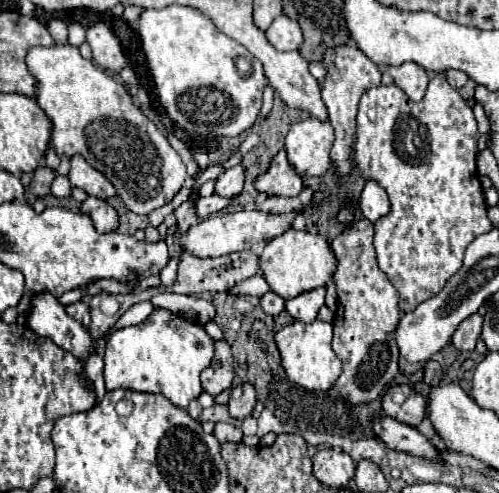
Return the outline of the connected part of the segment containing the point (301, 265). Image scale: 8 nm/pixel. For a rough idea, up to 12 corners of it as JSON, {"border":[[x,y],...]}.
{"border":[[287,229],[265,245],[271,291],[325,287],[337,257],[321,233]]}

